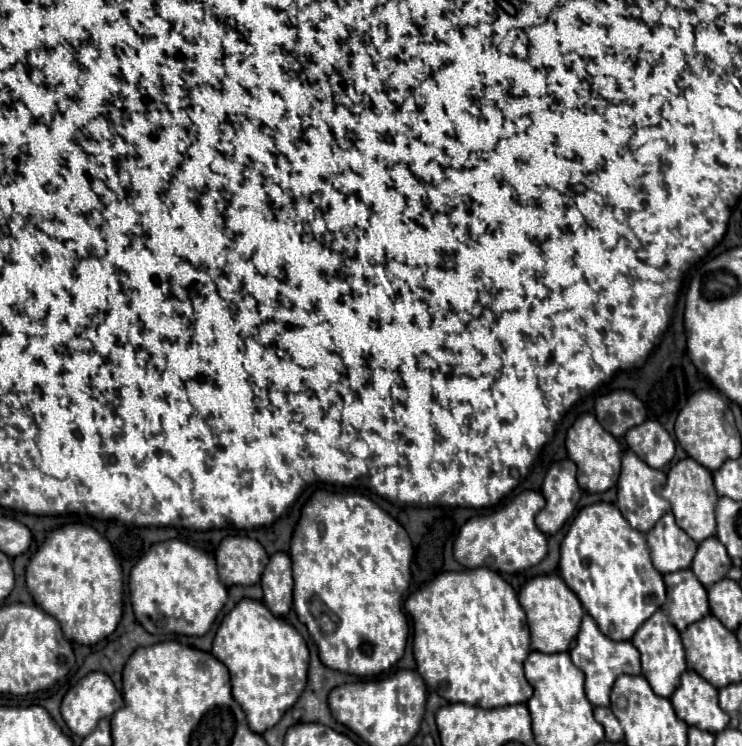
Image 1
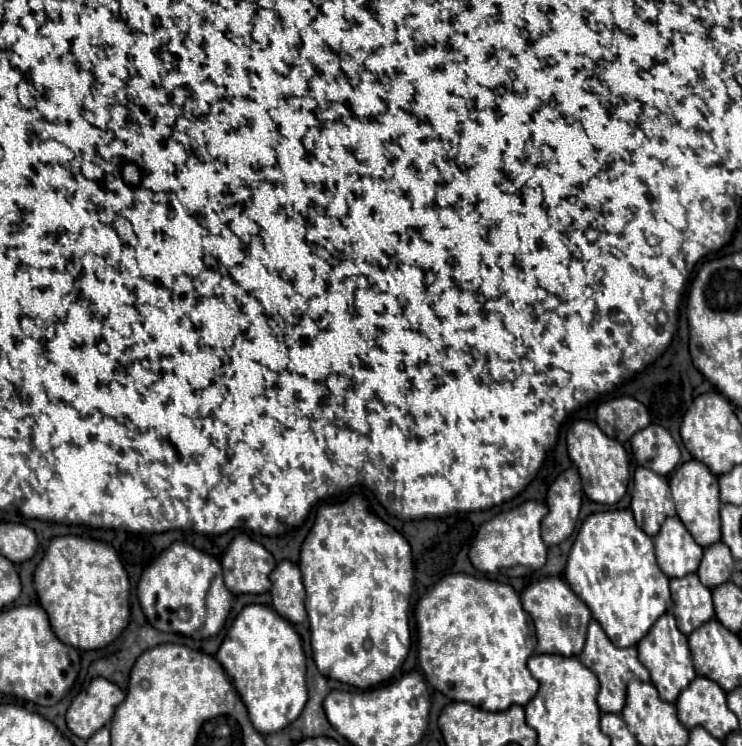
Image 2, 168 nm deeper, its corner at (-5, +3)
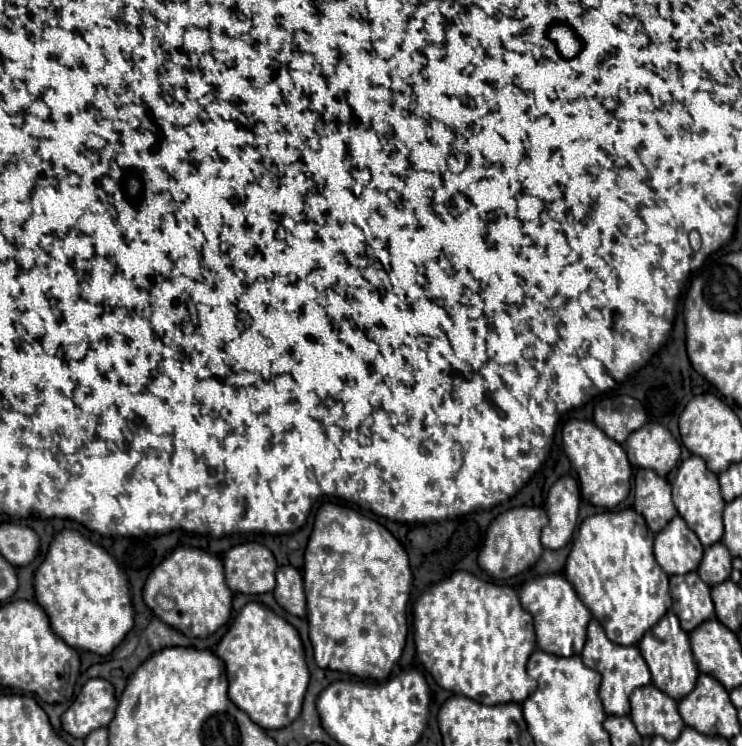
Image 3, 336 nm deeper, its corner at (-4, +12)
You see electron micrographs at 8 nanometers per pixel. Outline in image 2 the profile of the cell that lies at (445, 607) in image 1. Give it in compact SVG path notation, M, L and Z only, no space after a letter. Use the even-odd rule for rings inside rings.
M465 573L446 575L439 580L439 583L429 588L423 599L417 603L417 607L415 607L415 619L417 619L417 639L419 639L419 665L421 665L421 671L423 671L425 679L427 679L427 683L433 689L441 691L443 695L447 695L449 699L471 703L473 707L479 707L483 711L505 711L511 705L525 707L529 703L529 699L537 693L539 683L531 677L531 673L527 669L527 659L535 653L537 637L533 635L533 629L531 629L531 623L529 623L529 615L525 613L525 609L521 609L520 595L519 593L515 593L515 589L511 585L503 585L503 583L489 581L489 579L477 579L477 577L465 575Z

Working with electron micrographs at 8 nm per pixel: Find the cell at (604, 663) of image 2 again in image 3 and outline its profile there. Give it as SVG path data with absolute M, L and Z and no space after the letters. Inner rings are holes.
M590 620L588 624L588 638L586 638L586 646L582 650L582 660L584 664L588 664L588 668L596 670L602 674L602 684L600 684L600 700L604 704L606 714L616 714L616 716L624 716L630 712L630 702L628 696L634 688L638 686L646 686L650 684L650 670L646 660L642 658L640 650L636 646L620 646L614 644L612 640L608 640L604 628L600 626L598 620Z

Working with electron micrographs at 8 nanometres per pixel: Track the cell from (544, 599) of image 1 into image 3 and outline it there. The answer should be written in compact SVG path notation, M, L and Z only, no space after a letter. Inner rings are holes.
M546 574L538 576L520 590L520 602L522 608L528 610L534 618L534 630L536 630L536 646L544 652L556 654L556 656L572 656L580 654L586 642L586 626L592 618L584 602L576 596L576 590L566 580L564 574Z

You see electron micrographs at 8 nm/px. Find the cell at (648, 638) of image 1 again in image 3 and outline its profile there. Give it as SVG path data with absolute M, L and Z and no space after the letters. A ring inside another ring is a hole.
M666 612L666 618L656 624L656 628L652 626L644 638L638 644L650 674L652 674L652 684L656 684L656 688L660 688L662 692L666 692L668 696L672 696L674 700L684 698L688 692L692 692L696 678L698 678L698 668L692 656L692 648L690 648L690 640L688 634L680 628L678 618L674 612Z

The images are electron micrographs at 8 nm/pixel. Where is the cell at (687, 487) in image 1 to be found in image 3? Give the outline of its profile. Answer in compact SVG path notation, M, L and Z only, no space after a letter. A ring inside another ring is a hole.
M690 456L680 462L676 470L676 478L672 482L672 500L676 504L678 514L686 520L688 528L696 532L700 538L702 546L712 546L720 542L724 528L722 528L722 510L724 510L724 498L720 496L720 486L718 486L718 476L708 470L706 462L700 456Z

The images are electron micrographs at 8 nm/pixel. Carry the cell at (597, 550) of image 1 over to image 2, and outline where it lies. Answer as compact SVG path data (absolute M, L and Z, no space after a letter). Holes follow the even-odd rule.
M629 509L623 511L603 511L589 515L571 547L567 567L565 567L565 581L571 589L585 601L593 619L603 627L607 637L617 647L633 647L637 645L653 627L653 623L671 609L671 593L669 593L669 577L659 569L653 551L653 539L637 527L633 513Z

